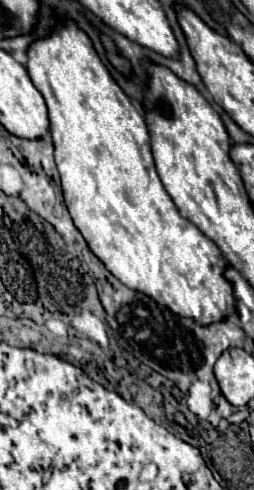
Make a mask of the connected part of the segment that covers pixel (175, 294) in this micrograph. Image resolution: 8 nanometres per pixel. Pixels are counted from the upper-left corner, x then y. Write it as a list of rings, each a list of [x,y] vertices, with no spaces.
[[[66,23],[66,27],[58,27],[48,39],[32,43],[28,49],[28,75],[48,105],[50,135],[56,149],[54,157],[62,179],[66,207],[74,225],[104,267],[126,287],[152,297],[162,307],[168,307],[176,315],[194,319],[204,327],[236,313],[234,287],[224,277],[228,267],[226,259],[222,259],[218,247],[200,233],[196,225],[178,213],[156,173],[150,133],[142,115],[112,79],[106,65],[96,55],[88,35],[74,23]]]

